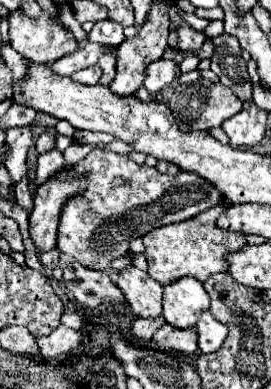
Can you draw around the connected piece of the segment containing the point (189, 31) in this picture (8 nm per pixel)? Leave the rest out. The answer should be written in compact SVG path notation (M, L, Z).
M183 24L177 30L177 38L179 38L179 50L181 52L197 52L205 42L205 36L201 32L193 30L189 24Z

